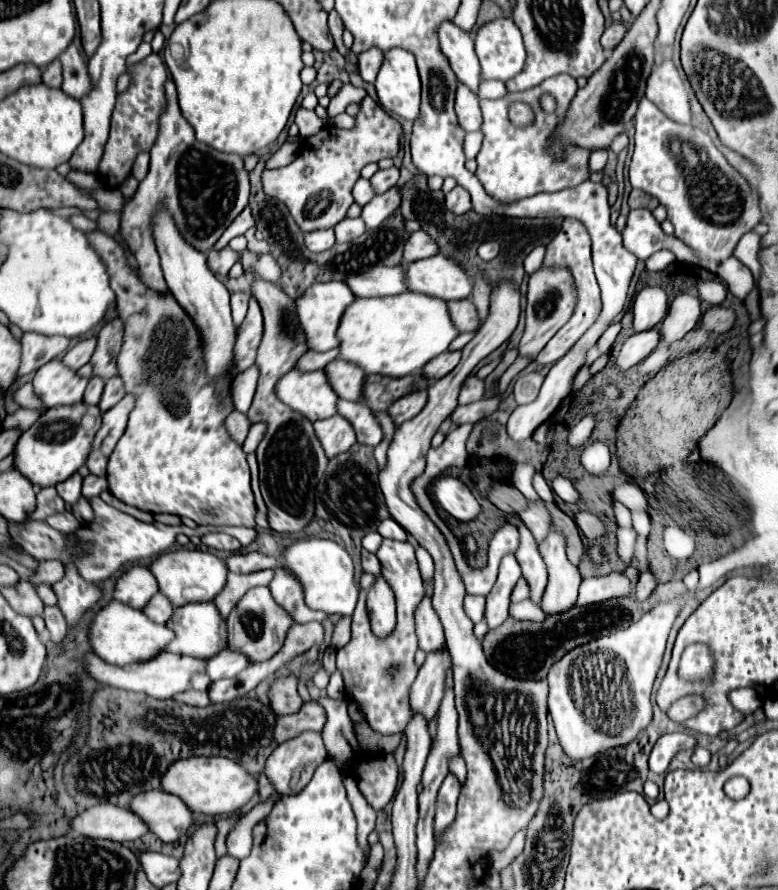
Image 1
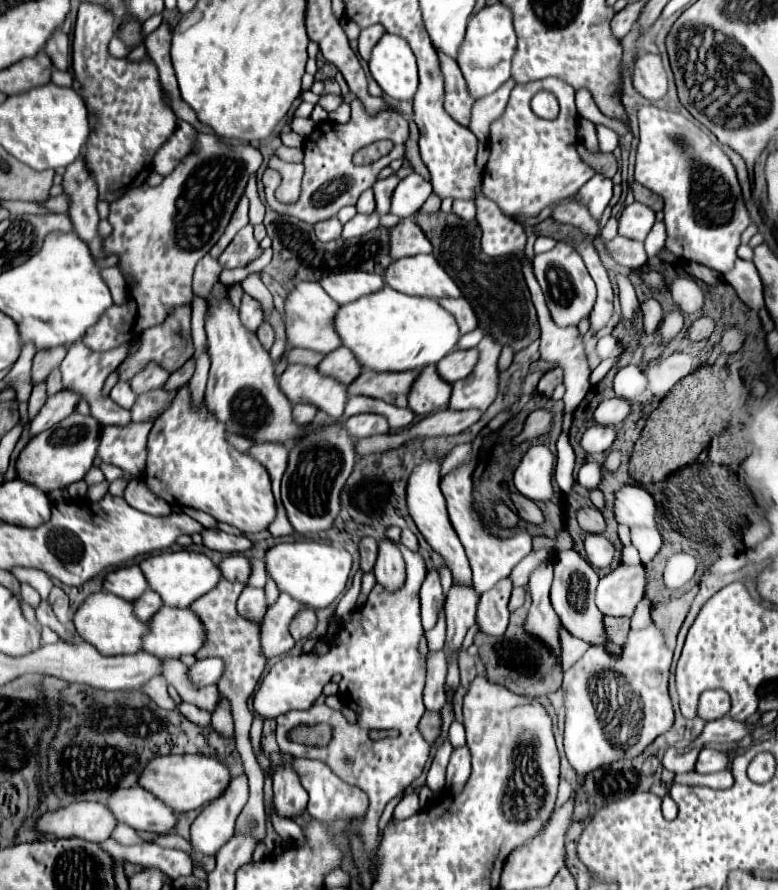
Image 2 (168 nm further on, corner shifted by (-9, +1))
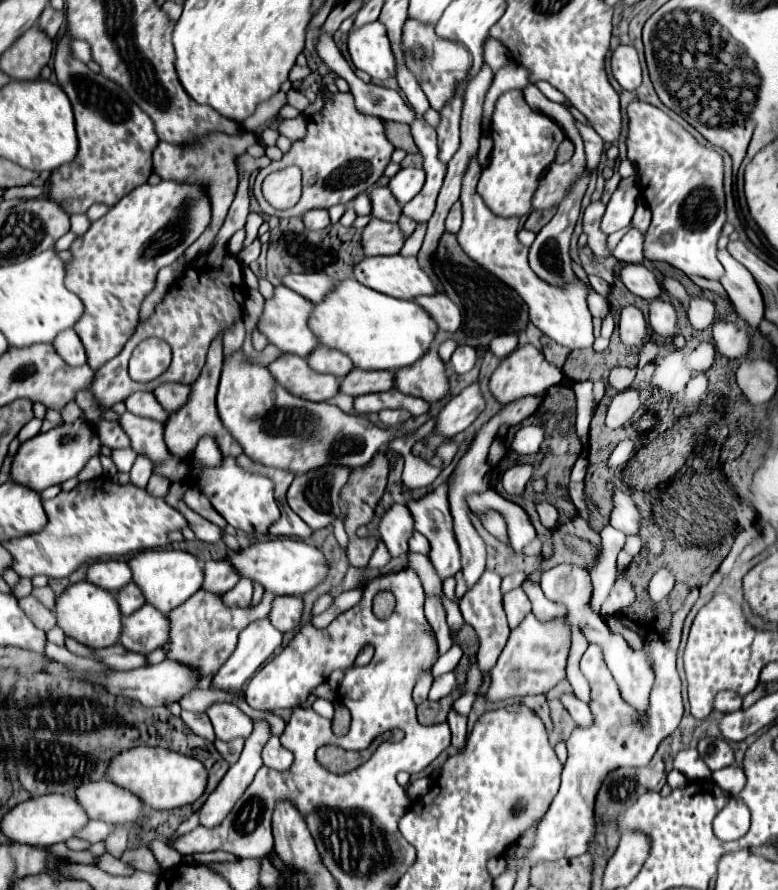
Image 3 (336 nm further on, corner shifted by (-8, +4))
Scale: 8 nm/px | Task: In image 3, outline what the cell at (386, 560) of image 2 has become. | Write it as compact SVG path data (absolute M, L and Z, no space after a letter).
M392 505L380 521L380 541L388 547L392 559L408 551L408 537L412 535L412 515L406 505Z

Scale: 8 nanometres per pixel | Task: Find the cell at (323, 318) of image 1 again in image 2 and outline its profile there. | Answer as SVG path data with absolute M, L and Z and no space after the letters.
M301 282L297 284L285 298L285 332L287 332L287 342L293 348L307 348L319 354L329 354L337 346L341 346L341 340L337 338L337 332L333 330L331 322L337 314L339 306L321 290L321 286L315 286L315 282Z

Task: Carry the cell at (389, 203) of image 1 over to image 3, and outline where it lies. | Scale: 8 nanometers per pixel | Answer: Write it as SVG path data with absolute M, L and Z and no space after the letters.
M414 167L400 169L388 183L392 195L400 205L406 205L408 201L412 201L422 189L422 185L424 185L424 169L414 169Z

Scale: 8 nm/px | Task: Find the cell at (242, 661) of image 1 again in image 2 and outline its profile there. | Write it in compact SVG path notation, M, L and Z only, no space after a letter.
M203 658L187 668L187 676L193 686L201 688L215 684L221 678L221 670L223 670L223 662L219 658Z

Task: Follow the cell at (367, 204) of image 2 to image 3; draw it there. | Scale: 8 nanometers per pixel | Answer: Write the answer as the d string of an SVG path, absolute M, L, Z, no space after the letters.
M360 193L350 205L354 207L354 211L358 215L370 215L370 197L368 197L368 193Z

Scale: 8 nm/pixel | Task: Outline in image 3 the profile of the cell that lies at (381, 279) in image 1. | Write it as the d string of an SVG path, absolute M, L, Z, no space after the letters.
M300 273L300 275L286 275L282 279L284 285L288 285L290 289L298 291L300 295L304 295L306 299L320 303L324 301L324 297L336 289L336 281L330 275L324 273Z

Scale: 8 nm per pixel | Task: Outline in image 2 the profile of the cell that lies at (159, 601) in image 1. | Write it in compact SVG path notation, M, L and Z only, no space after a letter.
M145 590L145 594L141 594L141 598L137 598L133 602L133 614L141 622L149 622L147 618L151 618L161 606L163 606L163 602L161 602L159 594L155 594L153 590Z

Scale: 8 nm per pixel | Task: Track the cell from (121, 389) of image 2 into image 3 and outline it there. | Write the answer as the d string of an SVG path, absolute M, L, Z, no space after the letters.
M136 391L136 393L128 395L128 399L124 399L124 405L130 413L150 417L150 419L156 419L156 421L164 421L166 415L168 415L150 391L140 391L140 393Z

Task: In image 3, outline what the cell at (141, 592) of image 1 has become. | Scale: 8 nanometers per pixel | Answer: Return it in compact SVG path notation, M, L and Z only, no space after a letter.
M100 561L88 569L88 583L94 583L106 591L120 591L132 581L132 571L126 561Z

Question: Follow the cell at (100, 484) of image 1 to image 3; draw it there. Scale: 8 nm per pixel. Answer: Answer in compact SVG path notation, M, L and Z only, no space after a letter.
M116 449L116 451L112 451L112 461L114 461L114 465L116 465L116 469L120 471L120 473L128 473L130 471L130 467L132 467L132 463L134 463L134 459L136 459L136 451L134 449Z

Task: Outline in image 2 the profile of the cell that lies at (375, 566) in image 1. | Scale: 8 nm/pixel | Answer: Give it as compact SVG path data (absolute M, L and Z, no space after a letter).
M363 538L359 542L359 554L361 554L361 568L365 572L371 572L377 560L377 540L373 538Z

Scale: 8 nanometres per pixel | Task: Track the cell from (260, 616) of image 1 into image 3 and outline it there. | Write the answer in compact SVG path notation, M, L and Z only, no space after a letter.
M240 579L234 589L222 595L224 603L228 607L250 607L252 603L252 581L250 579Z

